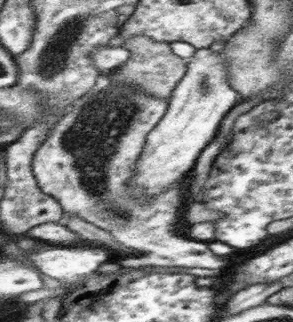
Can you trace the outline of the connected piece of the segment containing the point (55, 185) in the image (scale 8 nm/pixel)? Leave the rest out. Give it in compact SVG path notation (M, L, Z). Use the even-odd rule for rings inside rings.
M110 76L111 82L101 92L89 90L54 127L34 159L34 174L39 184L61 202L67 213L81 216L95 227L106 228L119 243L145 252L141 258L131 258L129 268L177 266L215 270L227 266L227 256L215 256L205 242L173 236L181 216L179 210L183 202L187 202L181 193L182 181L149 199L133 200L131 197L130 183L138 174L138 161L146 140L166 117L169 102L151 96L135 85L115 82L115 77ZM123 112L129 116L119 118Z

